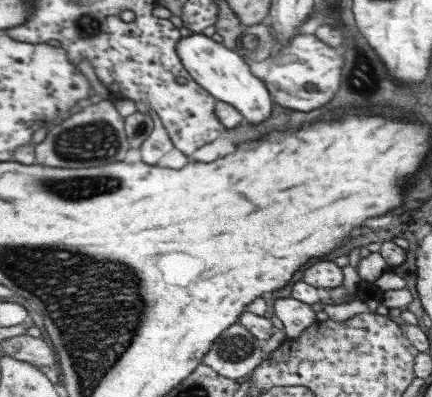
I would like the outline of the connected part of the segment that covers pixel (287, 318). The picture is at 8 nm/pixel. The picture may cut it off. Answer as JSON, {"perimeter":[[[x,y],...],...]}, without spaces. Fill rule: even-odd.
{"perimeter":[[[289,297],[275,298],[273,316],[281,321],[287,339],[295,339],[306,327],[317,321],[309,305]]]}

